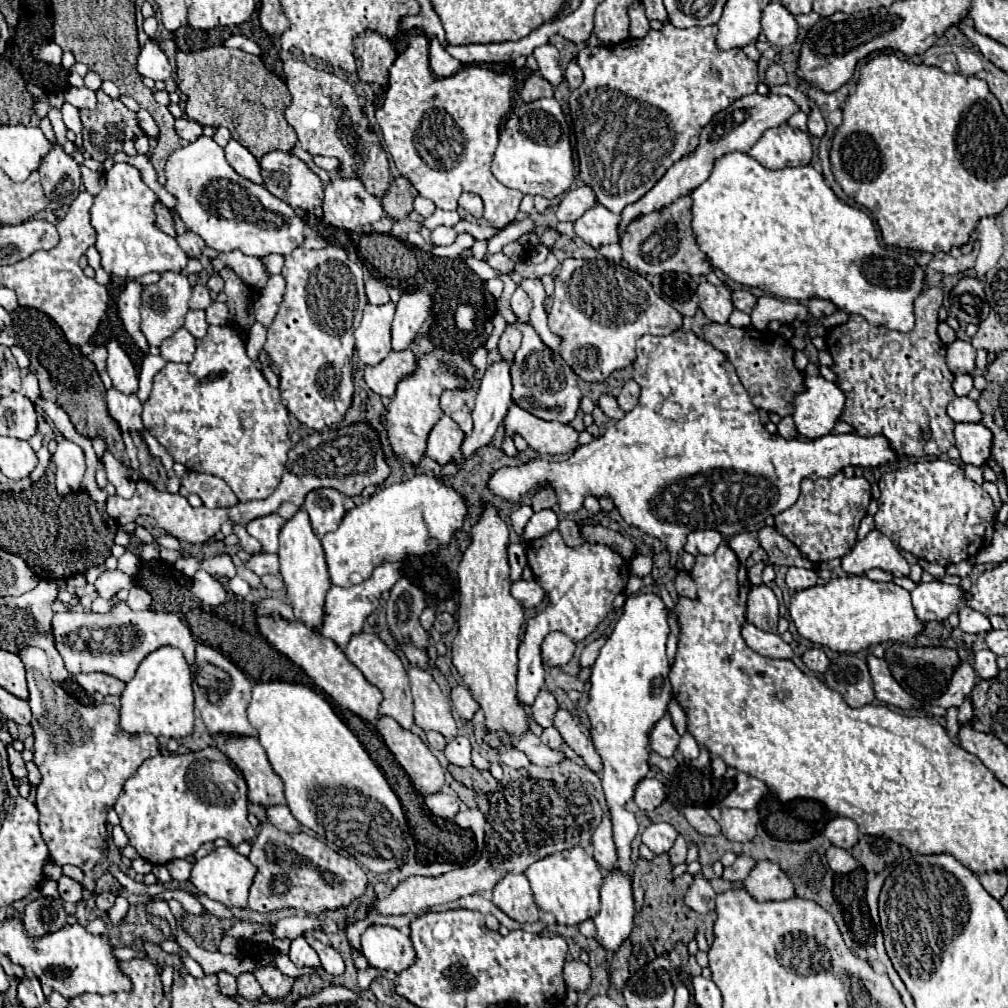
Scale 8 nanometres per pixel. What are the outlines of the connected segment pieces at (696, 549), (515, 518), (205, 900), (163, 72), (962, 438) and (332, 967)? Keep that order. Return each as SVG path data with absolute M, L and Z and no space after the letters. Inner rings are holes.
M695 530L687 536L685 552L693 556L713 554L719 546L727 546L727 540L717 530Z
M528 505L520 506L516 511L511 514L511 526L513 526L513 530L517 532L517 536L519 536L519 538L523 536L525 524L527 524L527 520L529 520L529 518L531 518L533 514L534 511L532 507Z
M192 893L190 894L193 895L203 906L205 906L211 915L217 916L217 918L233 917L229 909L226 908L223 904L215 902L205 895L197 896Z
M147 40L137 56L137 72L151 80L167 80L171 78L171 64L157 40Z
M955 424L955 446L961 452L961 460L983 466L991 456L991 436L983 424Z
M303 934L303 938L309 942L309 946L319 954L321 958L321 966L329 972L329 974L343 974L345 970L345 964L343 964L343 958L339 952L335 952L331 946L327 944L321 944L317 938L309 936L309 934Z

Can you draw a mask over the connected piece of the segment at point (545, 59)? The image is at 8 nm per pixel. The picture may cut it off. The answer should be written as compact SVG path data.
M545 44L545 46L535 48L533 56L535 56L535 60L537 60L539 74L541 74L545 80L549 80L553 86L557 86L557 84L563 80L559 50L557 50L553 44Z

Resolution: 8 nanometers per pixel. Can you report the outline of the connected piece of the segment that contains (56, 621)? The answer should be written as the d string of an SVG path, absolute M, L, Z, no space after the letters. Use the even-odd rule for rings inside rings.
M117 602L109 614L77 614L55 612L53 616L55 648L63 656L69 674L103 672L129 682L135 676L141 660L159 646L177 646L183 650L189 664L195 662L195 638L189 626L177 614L157 614L153 610L133 612L125 602Z

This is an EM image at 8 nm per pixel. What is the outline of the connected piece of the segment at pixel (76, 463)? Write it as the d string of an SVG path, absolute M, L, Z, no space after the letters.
M61 440L57 444L57 452L53 454L53 462L57 466L55 472L57 492L63 496L69 492L77 492L85 474L83 450L71 440Z

